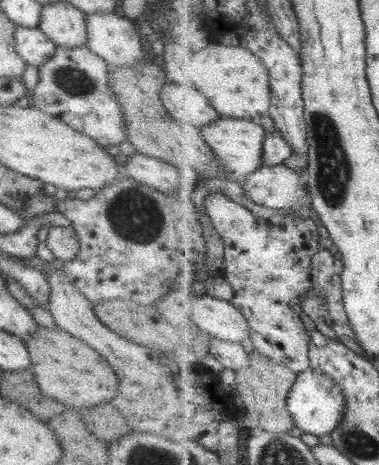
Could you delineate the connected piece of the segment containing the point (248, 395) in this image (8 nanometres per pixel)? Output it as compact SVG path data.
M254 350L250 353L249 365L239 368L234 371L234 374L237 384L236 392L245 404L246 416L250 422L247 428L252 434L272 432L283 435L297 428L294 417L287 409L287 400L291 394L291 388L296 382L297 372Z

